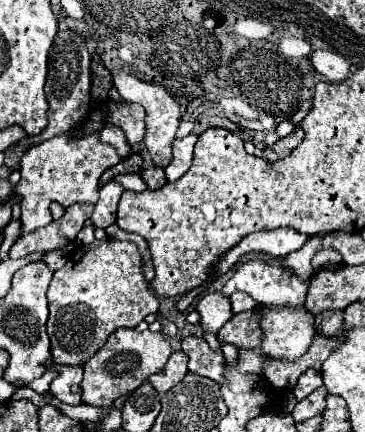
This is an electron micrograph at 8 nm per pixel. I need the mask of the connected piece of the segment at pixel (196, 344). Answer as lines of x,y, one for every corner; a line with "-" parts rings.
186,336
182,338
182,352
190,358
188,370
200,376
206,376
216,382
224,382
224,354
216,352
208,346
204,338
198,336

